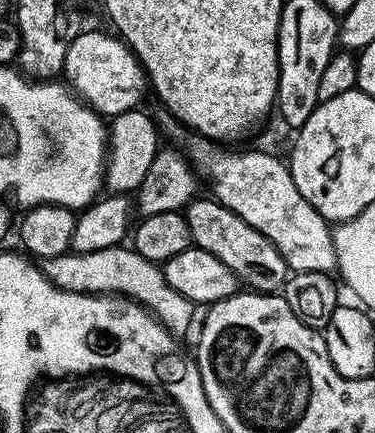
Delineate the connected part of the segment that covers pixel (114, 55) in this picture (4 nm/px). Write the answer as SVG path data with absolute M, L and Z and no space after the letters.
M85 29L66 52L63 77L67 85L101 116L115 116L141 105L146 90L146 75L128 43L115 33Z

